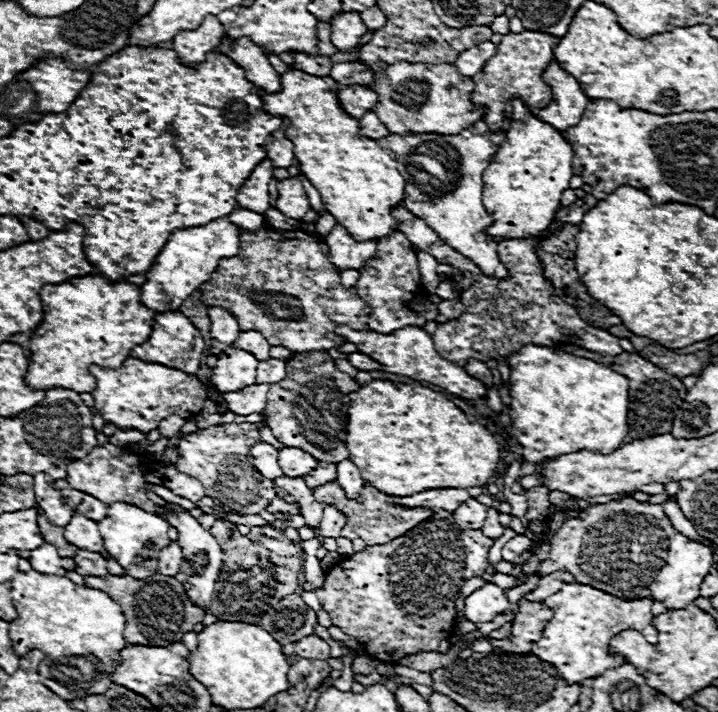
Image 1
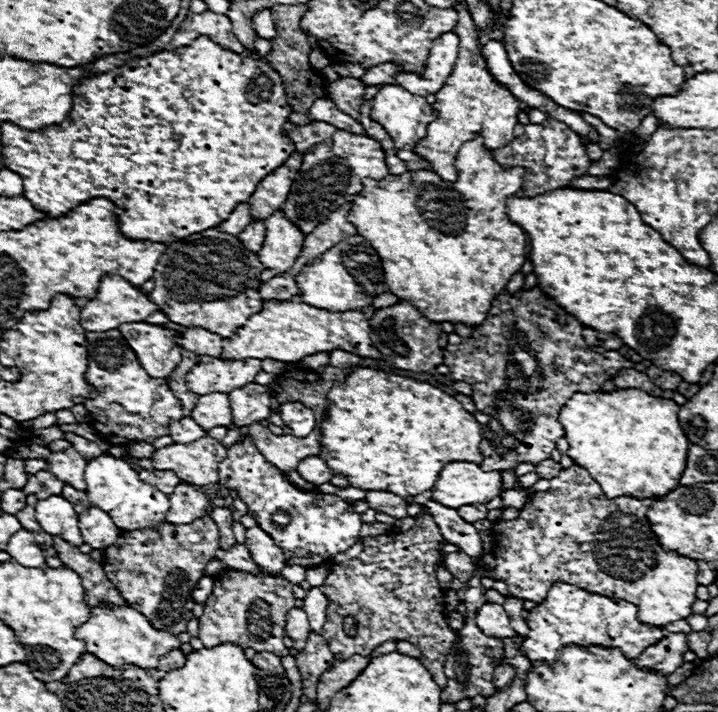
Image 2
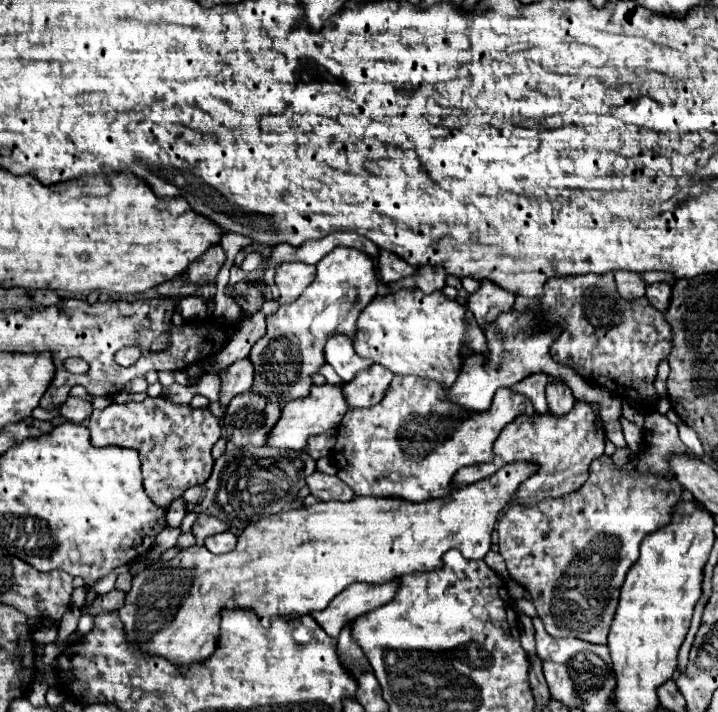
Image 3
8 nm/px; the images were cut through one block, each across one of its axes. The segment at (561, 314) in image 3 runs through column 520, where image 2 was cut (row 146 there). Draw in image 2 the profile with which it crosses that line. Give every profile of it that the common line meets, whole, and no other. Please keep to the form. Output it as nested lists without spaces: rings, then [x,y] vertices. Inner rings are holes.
[[[310,122],[310,124],[304,124],[304,126],[296,126],[294,130],[290,130],[286,134],[296,144],[296,152],[298,154],[304,154],[314,144],[328,144],[330,146],[334,132],[336,132],[336,128],[332,124],[326,124],[326,122]]]

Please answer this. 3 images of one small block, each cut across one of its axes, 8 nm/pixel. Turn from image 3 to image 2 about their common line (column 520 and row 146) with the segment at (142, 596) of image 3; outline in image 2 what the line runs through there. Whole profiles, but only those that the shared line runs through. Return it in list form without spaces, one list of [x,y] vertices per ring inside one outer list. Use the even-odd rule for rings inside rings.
[[[474,138],[460,148],[456,170],[458,180],[452,184],[444,184],[440,176],[428,170],[406,172],[402,176],[390,174],[384,180],[364,180],[364,190],[360,196],[354,196],[348,220],[356,224],[358,234],[380,254],[386,284],[392,294],[412,302],[412,306],[432,322],[466,324],[472,328],[486,320],[494,298],[526,262],[528,240],[506,216],[506,198],[522,188],[524,168],[500,168],[490,158],[490,150],[484,150],[484,142]]]

